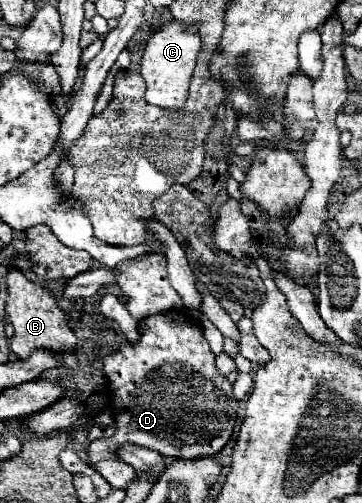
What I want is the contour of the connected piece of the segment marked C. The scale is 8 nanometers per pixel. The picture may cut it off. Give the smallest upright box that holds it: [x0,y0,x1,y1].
[140,22,200,110]

